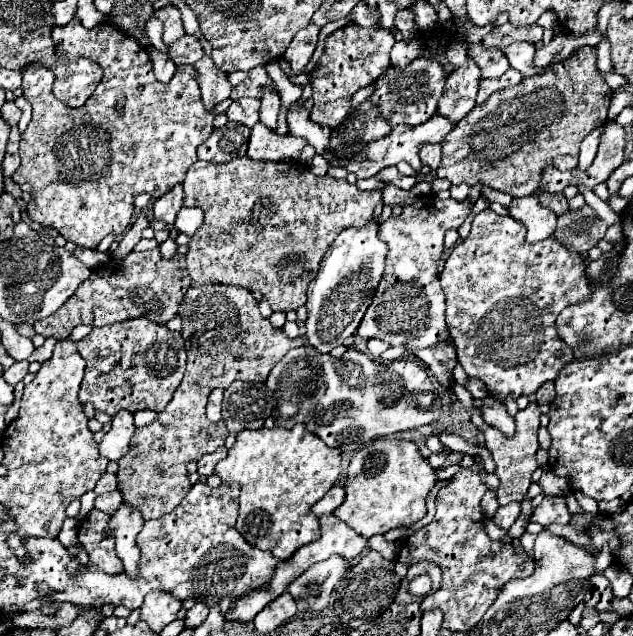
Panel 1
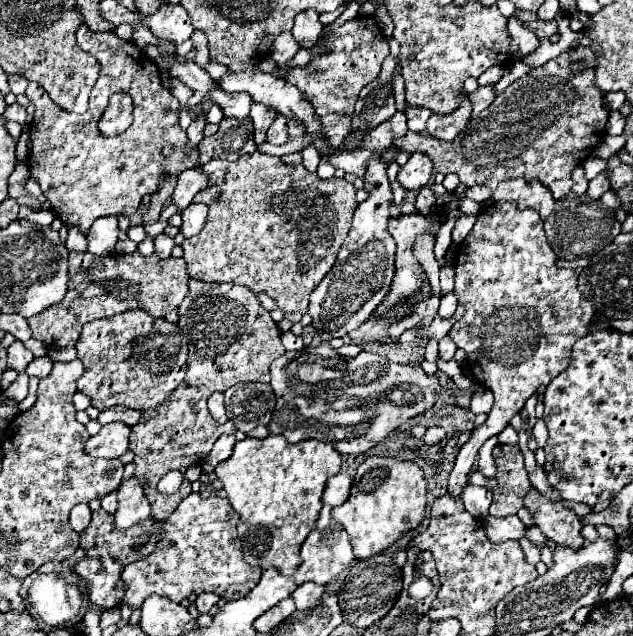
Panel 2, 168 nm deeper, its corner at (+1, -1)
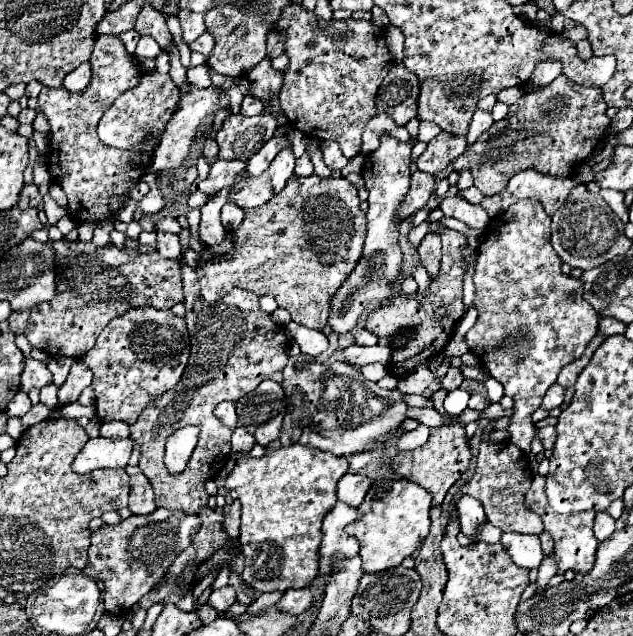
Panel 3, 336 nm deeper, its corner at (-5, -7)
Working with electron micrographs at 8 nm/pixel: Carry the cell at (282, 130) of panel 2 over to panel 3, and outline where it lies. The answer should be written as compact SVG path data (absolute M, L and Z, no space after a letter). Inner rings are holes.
M290 148L280 150L280 154L274 158L274 162L264 174L242 180L236 186L232 186L228 202L236 204L242 210L252 210L268 202L274 194L278 194L284 188L288 178L294 176L294 162L296 158Z

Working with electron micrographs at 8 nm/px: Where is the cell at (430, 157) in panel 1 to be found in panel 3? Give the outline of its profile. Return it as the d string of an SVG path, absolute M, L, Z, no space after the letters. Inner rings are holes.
M414 172L414 174L412 174L410 190L408 190L408 194L404 196L404 200L400 202L400 212L396 212L396 220L404 222L404 220L408 220L416 210L420 210L420 208L428 202L428 198L432 196L434 184L436 184L434 176L424 174L424 172L422 172L422 174L420 174L420 172Z

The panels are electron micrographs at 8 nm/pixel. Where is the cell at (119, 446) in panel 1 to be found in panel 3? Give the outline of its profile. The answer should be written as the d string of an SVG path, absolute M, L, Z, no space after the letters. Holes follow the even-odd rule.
M92 438L72 462L72 472L88 474L98 468L124 468L132 454L132 440Z

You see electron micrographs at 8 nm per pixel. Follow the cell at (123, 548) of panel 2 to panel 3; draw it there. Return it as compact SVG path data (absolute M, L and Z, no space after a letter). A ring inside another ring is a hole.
M156 508L148 516L130 516L118 526L104 526L92 534L88 566L82 572L104 582L106 612L124 616L128 614L126 610L138 604L138 600L160 582L176 556L188 548L188 544L192 544L198 530L200 518L196 514Z

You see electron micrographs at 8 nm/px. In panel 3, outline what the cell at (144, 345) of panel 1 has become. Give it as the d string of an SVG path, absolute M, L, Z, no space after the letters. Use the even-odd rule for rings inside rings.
M142 306L110 320L98 336L96 346L82 358L94 372L96 416L102 422L124 420L134 424L146 404L178 384L188 362L188 344L186 320L174 316L170 310Z

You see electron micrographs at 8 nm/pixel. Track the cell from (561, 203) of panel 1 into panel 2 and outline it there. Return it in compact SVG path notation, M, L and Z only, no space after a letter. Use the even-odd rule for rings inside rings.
M576 46L530 70L526 76L518 78L500 92L490 108L486 108L480 116L470 118L466 130L462 130L454 142L438 142L438 138L408 130L406 136L396 138L394 144L402 146L402 150L410 154L428 154L436 172L454 172L464 186L472 186L472 174L474 184L488 186L490 190L496 190L500 182L510 178L528 178L528 182L540 180L550 188L555 200L562 200L570 194L572 170L580 166L598 146L610 114L604 106L604 94L594 81L595 60L596 56L590 48ZM574 61L586 62L586 70L572 74L570 70Z

